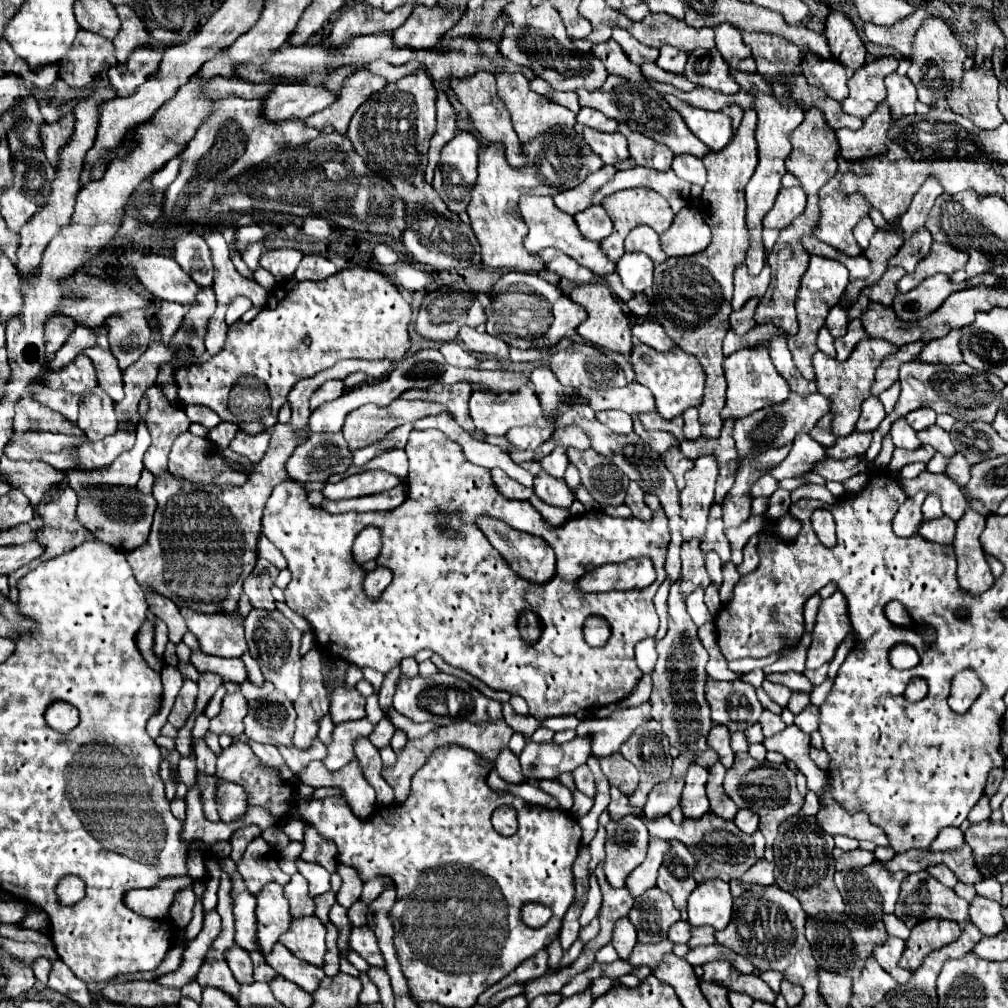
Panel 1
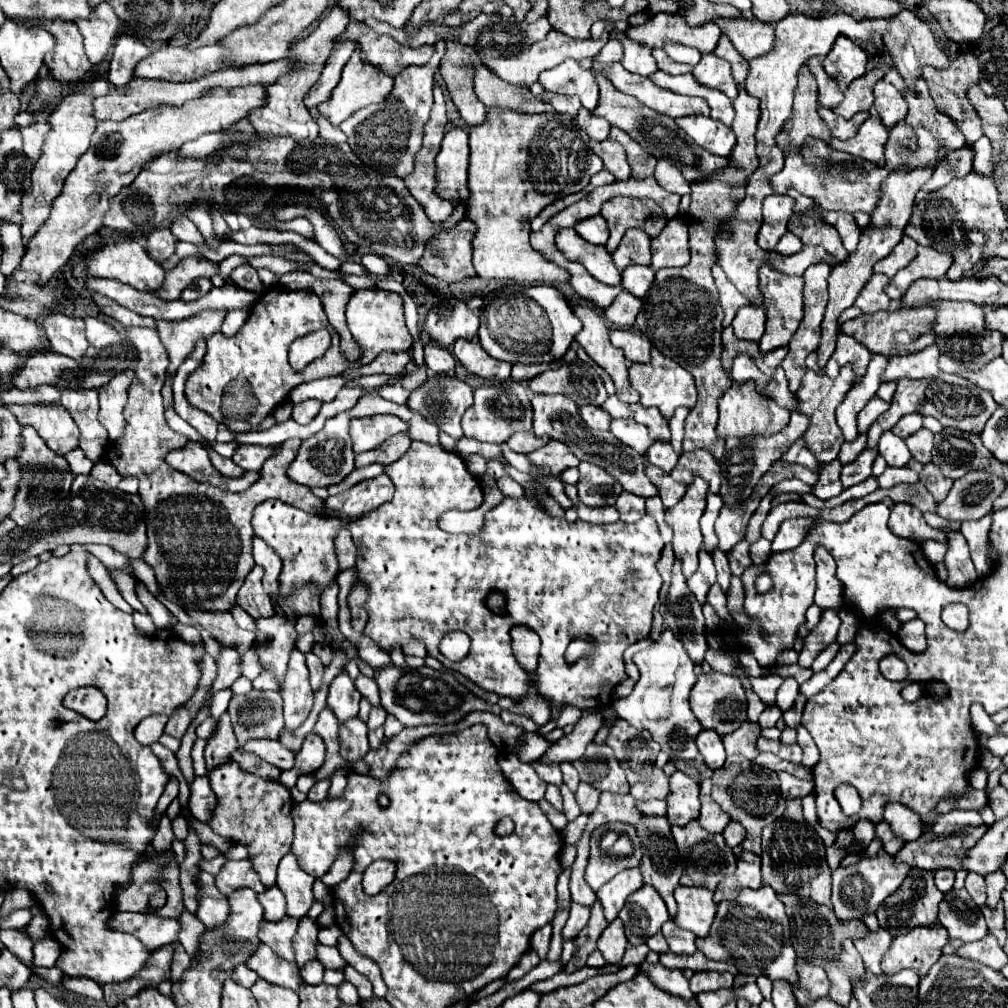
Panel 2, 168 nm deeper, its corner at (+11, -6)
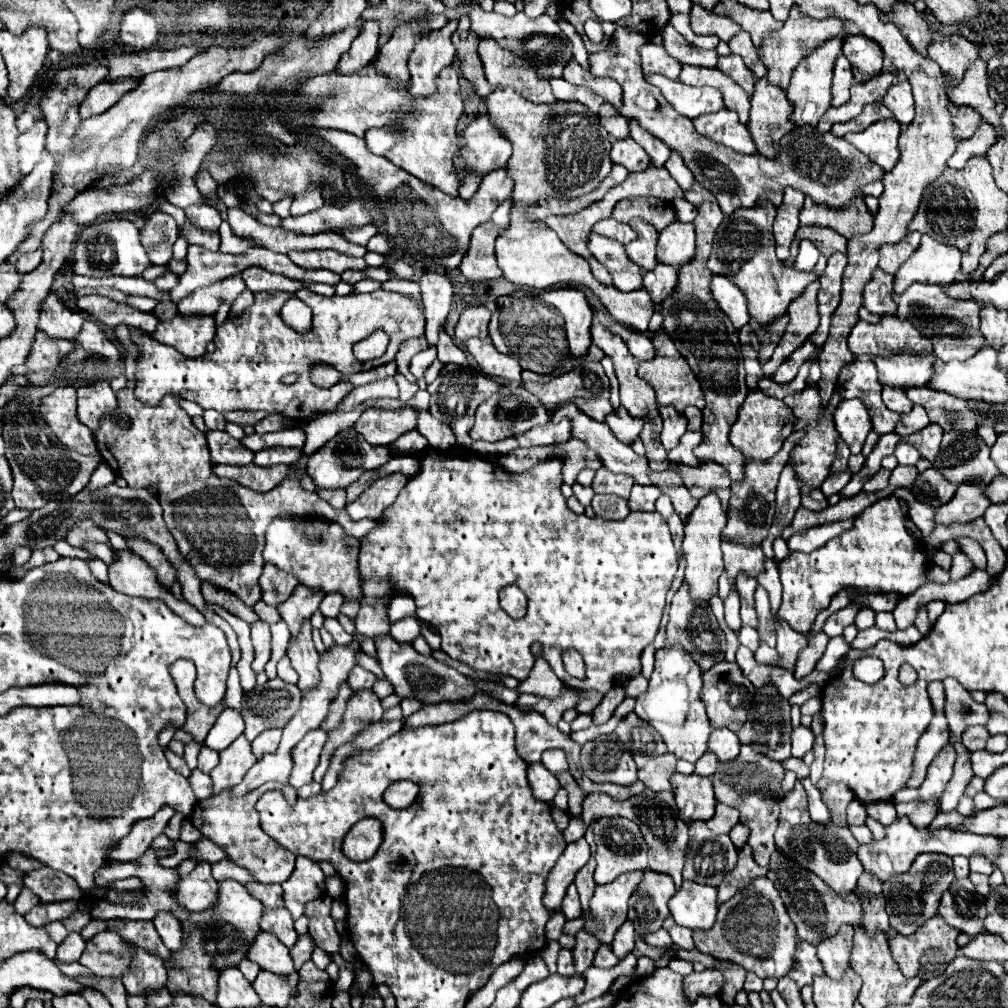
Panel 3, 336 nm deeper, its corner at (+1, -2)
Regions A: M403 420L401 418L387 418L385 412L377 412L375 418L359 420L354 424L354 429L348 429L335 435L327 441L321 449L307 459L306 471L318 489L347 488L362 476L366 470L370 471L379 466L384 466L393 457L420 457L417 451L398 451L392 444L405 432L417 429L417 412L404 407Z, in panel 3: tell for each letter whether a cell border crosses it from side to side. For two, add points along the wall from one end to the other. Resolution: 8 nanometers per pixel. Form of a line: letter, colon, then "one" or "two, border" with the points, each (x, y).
A: two, border (354, 428), (355, 432), (362, 439), (372, 445), (391, 445)

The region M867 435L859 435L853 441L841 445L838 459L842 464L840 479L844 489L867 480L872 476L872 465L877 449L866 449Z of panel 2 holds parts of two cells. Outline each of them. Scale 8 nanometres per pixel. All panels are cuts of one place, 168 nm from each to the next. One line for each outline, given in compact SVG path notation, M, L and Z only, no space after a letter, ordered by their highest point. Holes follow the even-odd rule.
M859 435L857 439L853 441L845 441L841 445L838 459L842 465L850 464L850 462L855 461L860 455L860 451L865 449L867 442L867 435Z
M863 449L855 461L842 465L840 479L844 489L867 480L872 476L872 465L878 454L877 449Z

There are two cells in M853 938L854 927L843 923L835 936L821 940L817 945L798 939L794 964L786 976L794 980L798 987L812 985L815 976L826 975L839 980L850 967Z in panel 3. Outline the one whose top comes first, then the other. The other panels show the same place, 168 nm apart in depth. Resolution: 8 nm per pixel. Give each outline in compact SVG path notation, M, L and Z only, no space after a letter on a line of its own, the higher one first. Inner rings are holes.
M843 923L835 936L821 940L815 945L817 957L821 960L826 976L839 980L850 967L850 954L853 947L854 927Z
M798 939L794 964L786 976L794 980L798 987L812 985L815 976L824 976L825 972L821 960L817 957L815 945L804 943Z

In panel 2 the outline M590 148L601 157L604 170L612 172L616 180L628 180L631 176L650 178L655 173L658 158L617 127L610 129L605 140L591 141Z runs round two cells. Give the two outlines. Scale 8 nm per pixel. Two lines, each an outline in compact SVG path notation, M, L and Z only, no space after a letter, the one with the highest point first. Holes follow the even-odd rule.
M612 127L609 137L625 149L626 159L631 167L631 176L637 179L650 178L655 173L658 158L648 153L632 136L617 127Z
M607 137L602 141L591 141L590 148L601 157L604 170L612 172L616 180L628 180L631 177L631 167L626 159L625 149L616 140Z

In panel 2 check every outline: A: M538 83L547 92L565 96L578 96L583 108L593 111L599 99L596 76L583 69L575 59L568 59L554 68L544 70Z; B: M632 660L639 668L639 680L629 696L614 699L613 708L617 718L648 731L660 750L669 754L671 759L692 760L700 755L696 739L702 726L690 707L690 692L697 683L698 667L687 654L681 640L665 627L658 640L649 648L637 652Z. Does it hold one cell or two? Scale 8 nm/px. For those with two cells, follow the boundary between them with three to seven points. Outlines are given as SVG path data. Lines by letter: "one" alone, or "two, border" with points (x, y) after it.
A: one
B: one

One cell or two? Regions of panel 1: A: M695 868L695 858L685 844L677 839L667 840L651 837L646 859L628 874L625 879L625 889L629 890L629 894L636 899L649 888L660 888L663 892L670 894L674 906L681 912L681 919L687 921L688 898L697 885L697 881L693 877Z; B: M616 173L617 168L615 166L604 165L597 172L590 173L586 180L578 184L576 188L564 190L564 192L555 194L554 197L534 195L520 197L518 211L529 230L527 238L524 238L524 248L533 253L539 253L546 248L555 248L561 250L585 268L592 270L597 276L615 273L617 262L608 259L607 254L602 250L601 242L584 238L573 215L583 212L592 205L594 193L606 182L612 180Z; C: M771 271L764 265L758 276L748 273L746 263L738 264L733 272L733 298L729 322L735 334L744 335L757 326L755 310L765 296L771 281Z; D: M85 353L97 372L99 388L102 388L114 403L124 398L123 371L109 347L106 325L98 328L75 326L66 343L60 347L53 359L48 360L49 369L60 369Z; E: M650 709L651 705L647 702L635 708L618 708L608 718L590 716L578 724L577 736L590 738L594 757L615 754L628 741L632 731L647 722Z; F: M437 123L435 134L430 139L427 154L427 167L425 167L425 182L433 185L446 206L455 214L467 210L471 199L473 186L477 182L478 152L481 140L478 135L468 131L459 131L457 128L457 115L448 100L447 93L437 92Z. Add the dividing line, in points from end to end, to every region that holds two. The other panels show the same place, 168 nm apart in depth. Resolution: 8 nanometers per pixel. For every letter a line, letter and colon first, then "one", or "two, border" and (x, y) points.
A: two, border (669, 840), (668, 851), (663, 856), (657, 871), (657, 886)
B: two, border (553, 197), (553, 204), (558, 209), (572, 215)
C: two, border (759, 300), (756, 297), (752, 297), (739, 309), (733, 311)
D: two, border (93, 329), (95, 341), (83, 352)
E: one
F: two, border (458, 130), (441, 148), (440, 156), (434, 169), (433, 184)

